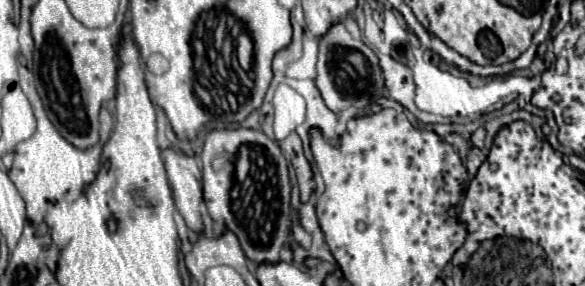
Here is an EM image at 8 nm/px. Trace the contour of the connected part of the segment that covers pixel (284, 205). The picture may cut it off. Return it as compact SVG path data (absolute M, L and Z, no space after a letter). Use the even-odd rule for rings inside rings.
M212 129L206 135L204 149L204 203L212 217L212 229L216 235L230 229L238 237L246 257L252 263L276 263L280 259L280 249L288 243L286 229L296 221L294 211L290 209L290 179L288 179L288 163L272 139L268 139L260 129ZM242 145L250 145L250 165L240 173L236 165L228 165L220 173L216 173L210 163L216 153L226 151L228 155L236 155Z

